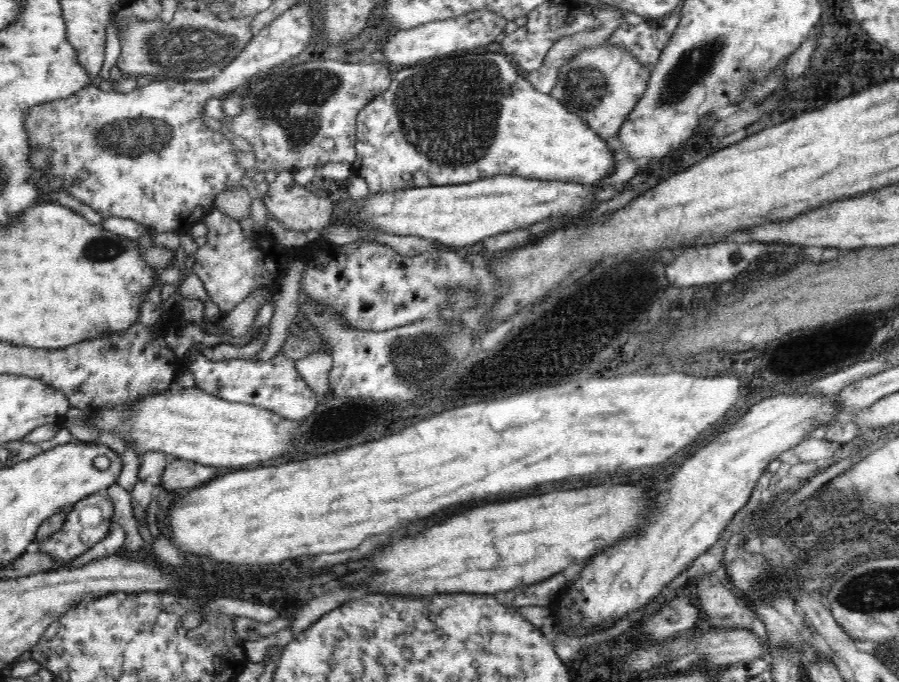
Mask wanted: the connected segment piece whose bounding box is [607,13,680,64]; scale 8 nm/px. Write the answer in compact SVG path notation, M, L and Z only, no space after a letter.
M676 13L638 25L630 25L624 20L607 42L611 46L623 46L624 50L631 52L642 64L655 64L674 30L678 28L679 20L680 15Z

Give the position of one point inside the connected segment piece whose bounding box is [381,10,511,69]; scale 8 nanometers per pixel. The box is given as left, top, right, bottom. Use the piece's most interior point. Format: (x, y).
(477, 28)

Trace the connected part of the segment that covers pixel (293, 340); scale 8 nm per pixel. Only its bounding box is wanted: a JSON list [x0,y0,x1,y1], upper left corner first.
[280,311,332,360]

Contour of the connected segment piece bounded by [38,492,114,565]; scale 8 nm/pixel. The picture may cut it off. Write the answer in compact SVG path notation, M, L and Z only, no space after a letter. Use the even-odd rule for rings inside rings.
M96 492L86 496L86 498L76 502L72 506L72 512L68 512L64 525L58 532L54 532L48 540L38 544L38 551L48 553L57 565L64 564L74 560L77 556L81 556L87 550L90 550L97 542L100 542L110 530L114 507L112 500L108 496L104 496L103 492Z

